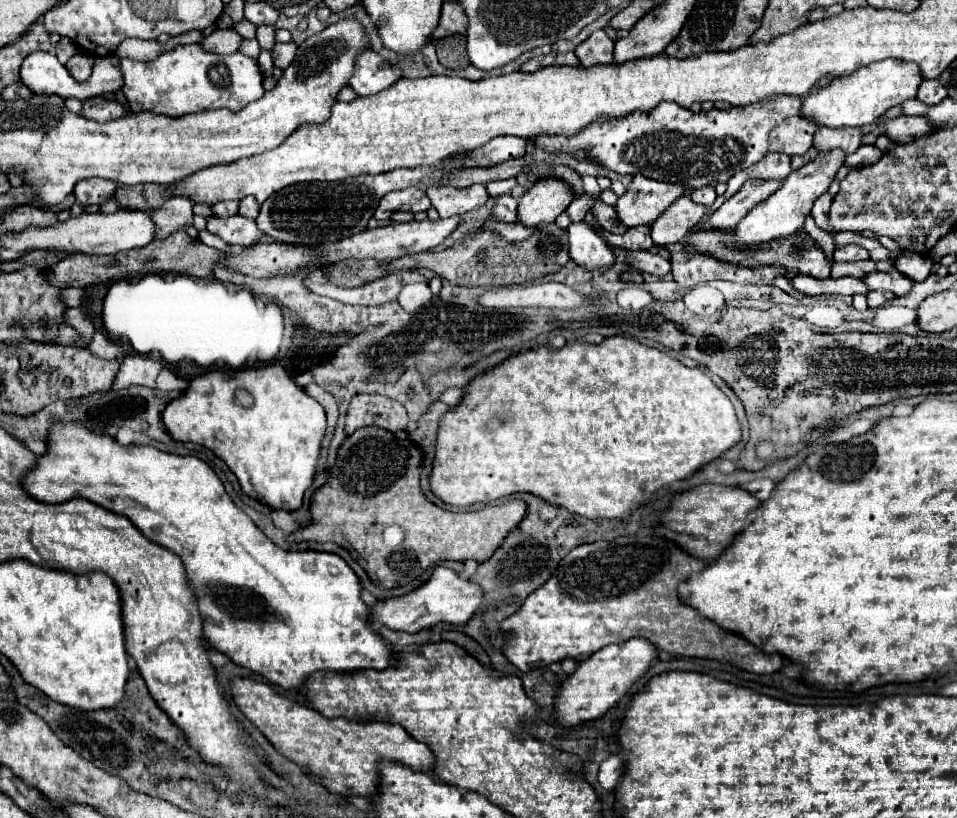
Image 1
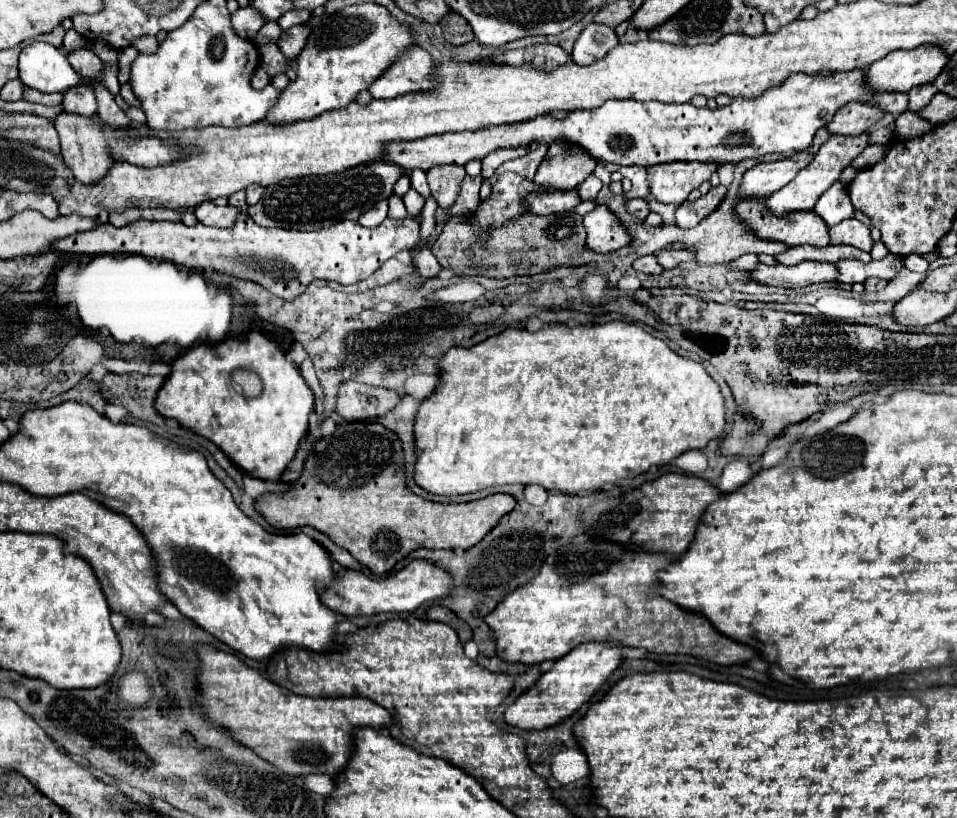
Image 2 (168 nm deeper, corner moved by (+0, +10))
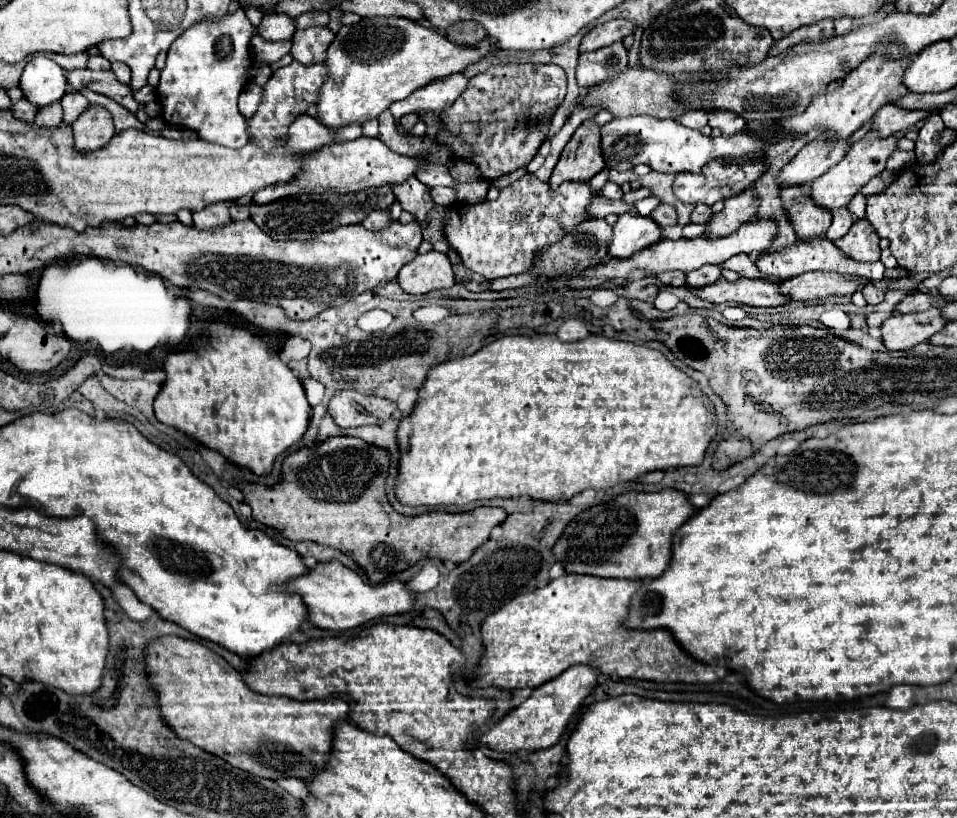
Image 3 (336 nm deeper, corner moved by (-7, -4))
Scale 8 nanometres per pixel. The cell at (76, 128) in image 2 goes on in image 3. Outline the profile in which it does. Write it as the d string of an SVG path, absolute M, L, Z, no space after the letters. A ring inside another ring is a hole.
M91 104L71 126L75 136L75 146L77 150L81 148L81 152L103 148L115 136L113 118L109 116L107 108L101 108L97 104Z

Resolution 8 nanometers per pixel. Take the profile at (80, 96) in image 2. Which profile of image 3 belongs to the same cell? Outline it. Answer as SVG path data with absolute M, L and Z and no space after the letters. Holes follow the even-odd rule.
M69 90L61 98L61 104L63 104L63 110L65 110L63 122L67 122L67 124L73 124L73 120L77 120L77 116L89 106L87 98L81 92L75 92L75 90Z

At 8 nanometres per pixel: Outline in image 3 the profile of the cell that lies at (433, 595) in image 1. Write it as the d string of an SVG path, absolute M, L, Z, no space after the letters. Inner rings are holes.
M337 560L319 562L317 566L309 568L305 576L297 576L289 580L287 590L303 598L303 604L307 606L307 614L309 614L307 620L313 626L323 628L323 630L337 630L337 632L357 628L379 616L409 612L415 604L415 594L409 592L403 582L395 580L395 582L371 586L363 582L357 572L349 570Z

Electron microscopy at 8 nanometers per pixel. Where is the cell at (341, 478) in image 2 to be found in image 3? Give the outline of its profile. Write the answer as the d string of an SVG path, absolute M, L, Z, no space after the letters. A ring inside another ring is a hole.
M327 438L311 448L301 448L289 454L283 460L281 468L281 482L275 486L263 484L249 484L249 482L235 482L237 488L243 492L245 502L253 510L253 518L265 526L279 530L291 542L311 540L317 544L325 544L331 548L341 550L349 558L353 558L367 574L367 578L375 584L393 578L397 572L407 570L421 558L437 558L437 560L451 560L455 564L465 562L477 546L489 540L489 532L493 526L505 520L503 508L487 508L479 506L471 512L429 512L421 516L403 516L397 514L389 500L385 498L385 470L389 468L389 454L377 446L363 442L361 438Z

